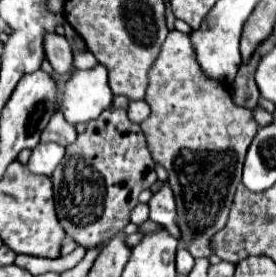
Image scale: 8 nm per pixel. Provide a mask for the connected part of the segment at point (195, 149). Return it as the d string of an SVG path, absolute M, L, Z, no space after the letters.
M171 31L161 47L159 57L155 59L149 71L149 85L145 101L151 107L151 115L139 123L141 131L147 137L147 147L153 161L163 165L169 173L169 185L177 201L177 225L181 231L181 247L187 249L195 259L211 255L211 237L221 231L227 223L227 215L233 203L237 185L241 183L241 169L247 155L247 147L255 137L259 125L253 119L253 113L245 107L237 107L231 101L231 95L223 83L209 81L195 61L195 51L191 47L189 35Z

